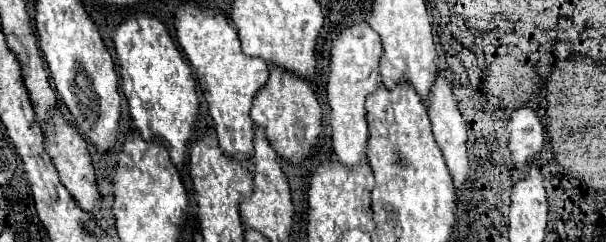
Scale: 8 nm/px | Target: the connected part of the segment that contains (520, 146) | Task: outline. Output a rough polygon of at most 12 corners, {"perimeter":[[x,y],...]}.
{"perimeter":[[531,108],[511,114],[515,168],[543,148],[543,124]]}

